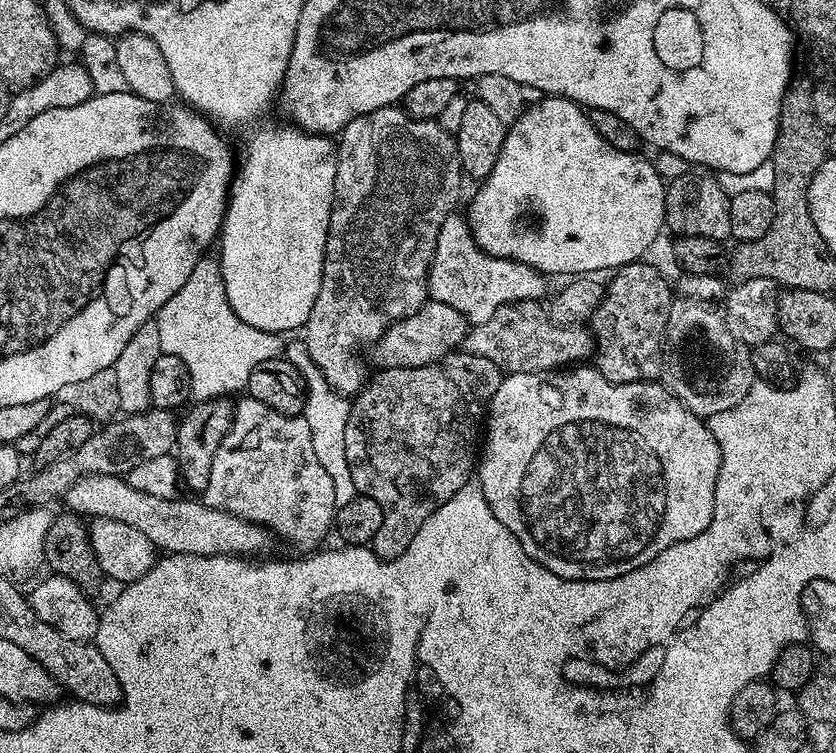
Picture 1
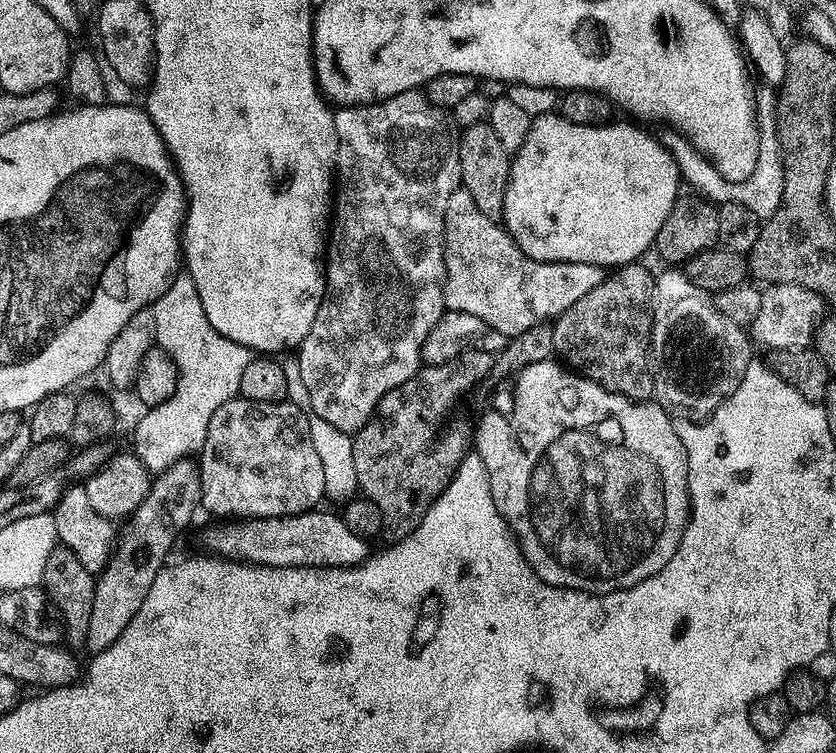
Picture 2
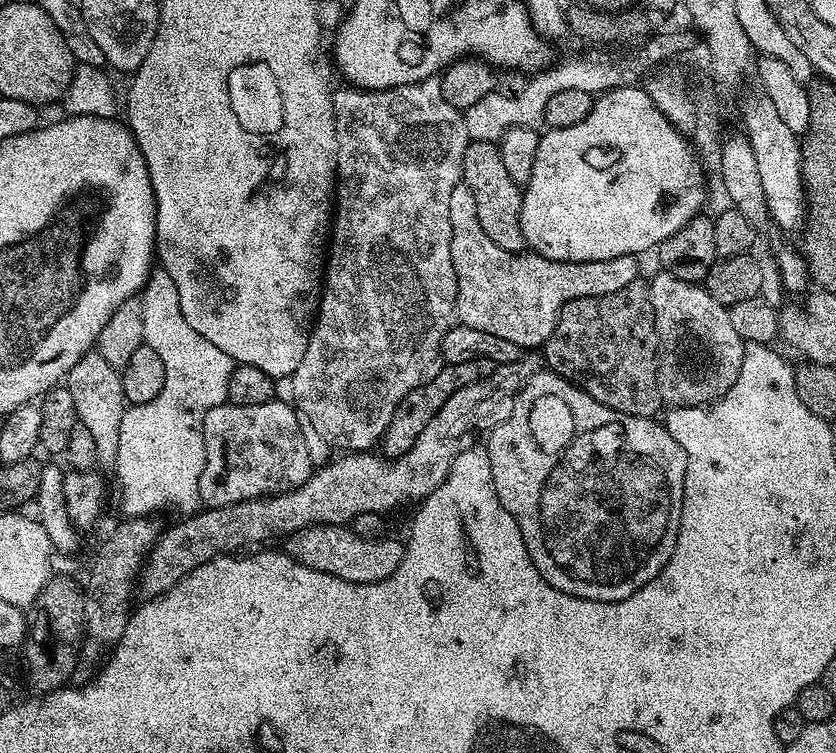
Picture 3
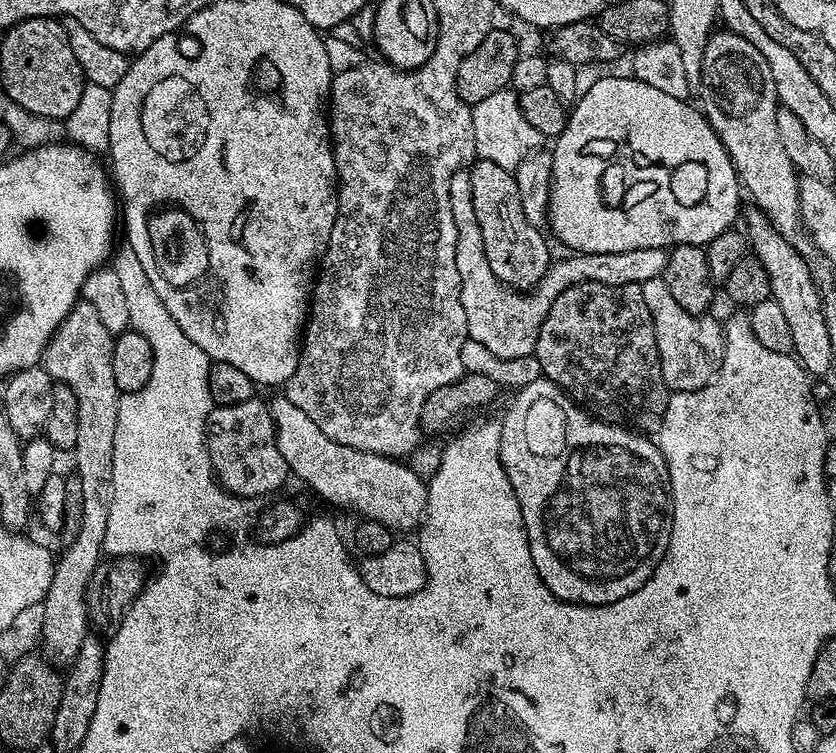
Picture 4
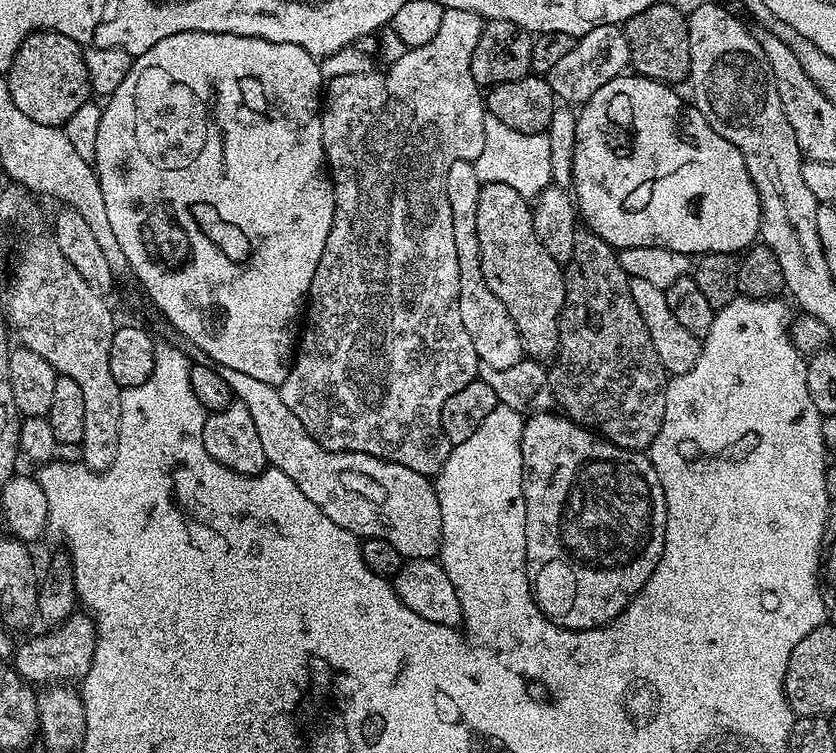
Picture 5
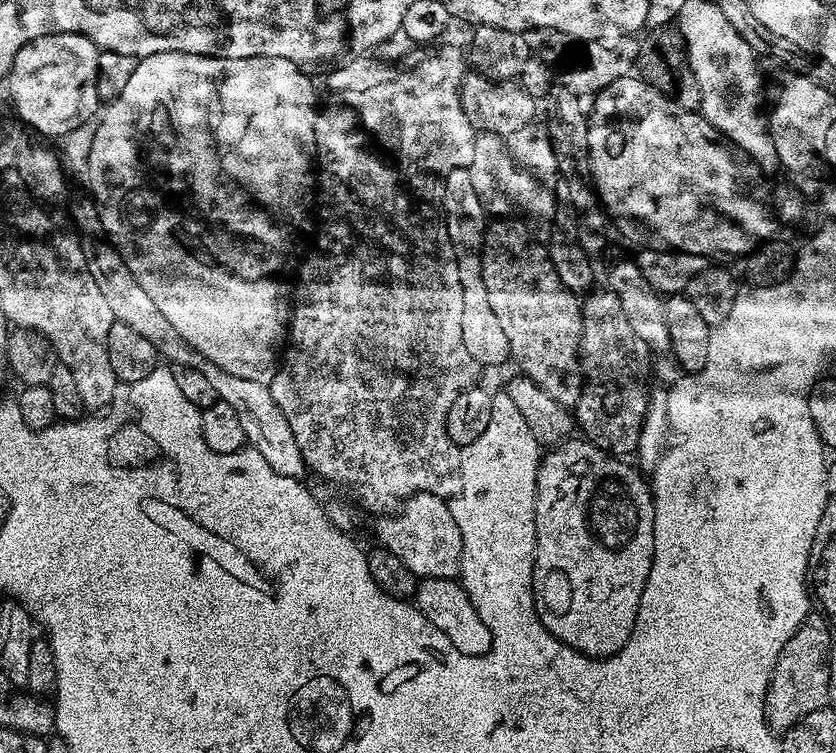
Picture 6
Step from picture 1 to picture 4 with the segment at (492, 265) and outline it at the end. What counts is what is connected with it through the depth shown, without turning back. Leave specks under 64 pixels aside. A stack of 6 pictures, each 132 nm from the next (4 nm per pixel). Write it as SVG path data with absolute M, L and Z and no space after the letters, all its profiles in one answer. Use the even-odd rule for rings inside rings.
M467 170L456 172L454 178L450 178L450 210L454 214L454 226L456 227L456 261L458 262L462 310L466 310L468 339L482 342L482 346L486 346L486 350L490 350L491 353L498 354L498 358L526 358L535 353L542 322L546 314L550 314L550 306L554 306L554 298L558 298L562 290L580 284L583 280L602 282L606 286L642 285L651 280L661 279L668 261L668 252L663 248L618 250L614 254L594 254L593 252L564 254L568 256L562 257L561 260L560 257L553 259L546 274L531 291L507 288L494 274L494 270L490 270L490 262L486 262L486 250L482 246L482 230L478 230L478 218L474 218L474 194L470 194L470 174Z

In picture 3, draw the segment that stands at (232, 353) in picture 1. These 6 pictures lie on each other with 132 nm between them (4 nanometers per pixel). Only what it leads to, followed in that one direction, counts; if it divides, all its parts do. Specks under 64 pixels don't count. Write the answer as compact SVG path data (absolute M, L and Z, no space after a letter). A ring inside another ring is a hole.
M163 270L153 271L148 283L139 297L142 306L142 332L144 342L149 344L158 358L162 358L162 366L166 366L166 382L162 386L162 394L154 398L154 402L134 404L124 409L122 426L118 434L118 454L114 471L120 483L120 508L125 517L151 517L156 504L165 504L168 508L176 508L179 504L189 504L189 509L201 507L200 475L204 465L204 416L214 410L214 406L225 403L228 399L230 374L234 362L230 354L222 354L218 346L206 342L198 330L182 318L182 306L178 306L178 286Z

